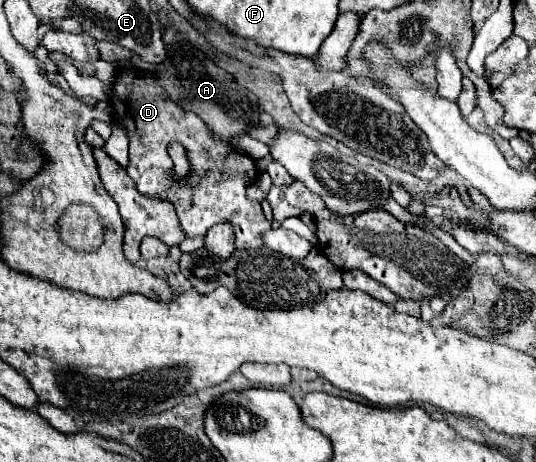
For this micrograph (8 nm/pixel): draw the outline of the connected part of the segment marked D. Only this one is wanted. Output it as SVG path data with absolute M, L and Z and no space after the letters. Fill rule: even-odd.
M125 67L125 79L123 69L115 77L109 103L115 107L115 123L123 127L129 137L129 177L143 195L169 201L175 207L187 237L205 237L207 229L215 223L231 223L237 249L263 247L263 233L271 229L271 223L265 219L261 203L245 197L251 179L257 179L257 165L249 155L233 151L231 145L217 141L203 119L195 113L185 113L153 77L133 67ZM171 141L179 141L187 149L191 163L187 175L177 175L173 171L173 161L167 153Z

